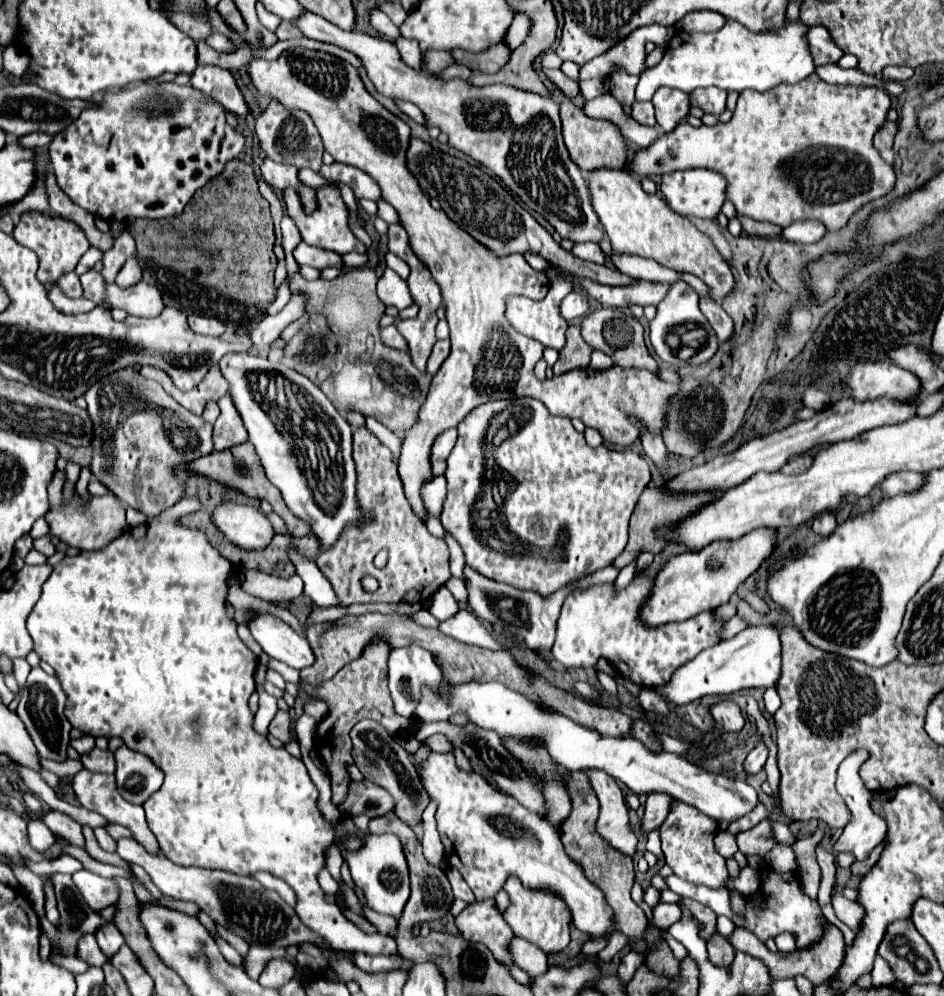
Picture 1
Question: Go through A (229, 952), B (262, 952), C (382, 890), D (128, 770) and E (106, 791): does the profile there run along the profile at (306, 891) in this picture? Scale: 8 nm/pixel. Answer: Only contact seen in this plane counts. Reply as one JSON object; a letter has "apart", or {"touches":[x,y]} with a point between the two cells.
{"A":"apart","B":"apart","C":{"touches":[359,847]},"D":{"touches":[152,763]},"E":{"touches":[150,829]}}

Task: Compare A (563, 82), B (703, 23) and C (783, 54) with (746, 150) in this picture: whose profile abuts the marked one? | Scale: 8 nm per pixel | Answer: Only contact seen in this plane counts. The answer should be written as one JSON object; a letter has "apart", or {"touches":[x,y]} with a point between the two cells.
{"A":"apart","B":"apart","C":{"touches":[777,85]}}

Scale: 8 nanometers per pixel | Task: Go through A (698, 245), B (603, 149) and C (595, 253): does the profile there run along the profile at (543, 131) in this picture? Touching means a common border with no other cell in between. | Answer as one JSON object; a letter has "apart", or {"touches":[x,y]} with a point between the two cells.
{"A":{"touches":[593,209]},"B":{"touches":[566,146]},"C":{"touches":[587,241]}}

